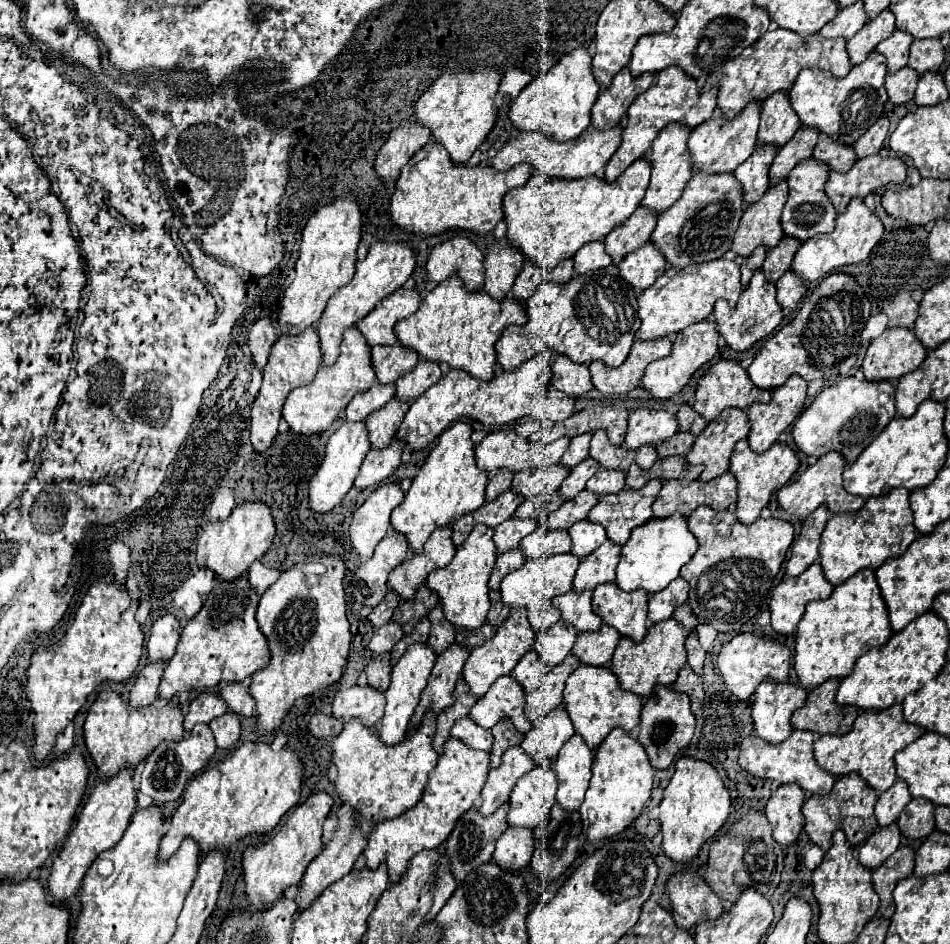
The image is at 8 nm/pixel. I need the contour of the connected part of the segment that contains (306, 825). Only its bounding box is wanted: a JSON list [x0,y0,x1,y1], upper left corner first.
[243,792,333,910]

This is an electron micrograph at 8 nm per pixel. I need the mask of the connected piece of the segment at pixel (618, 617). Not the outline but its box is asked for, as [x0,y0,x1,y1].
[593,584,647,642]

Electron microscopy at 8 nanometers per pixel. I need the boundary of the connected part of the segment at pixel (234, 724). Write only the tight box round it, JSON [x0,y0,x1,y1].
[209,712,241,748]

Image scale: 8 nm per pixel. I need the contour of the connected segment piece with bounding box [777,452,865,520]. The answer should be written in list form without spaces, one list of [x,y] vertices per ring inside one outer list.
[[[829,452],[825,456],[821,456],[813,466],[809,466],[797,482],[791,482],[783,488],[779,488],[777,492],[777,502],[783,510],[795,514],[799,520],[807,518],[815,508],[819,508],[821,504],[825,504],[833,514],[839,512],[857,512],[863,508],[865,500],[861,496],[853,496],[849,492],[843,490],[843,470],[845,470],[845,460],[841,458],[841,454],[837,452]]]

